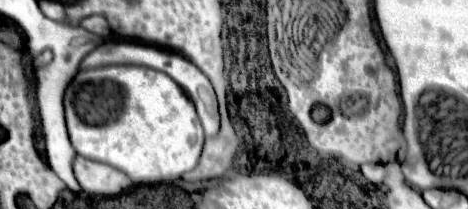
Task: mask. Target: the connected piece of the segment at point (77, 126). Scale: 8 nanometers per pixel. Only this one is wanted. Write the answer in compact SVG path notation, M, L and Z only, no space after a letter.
M107 65L79 71L65 93L65 117L71 143L81 157L113 165L129 175L133 183L153 185L177 181L183 173L197 167L205 141L201 121L185 91L165 73L149 67Z

